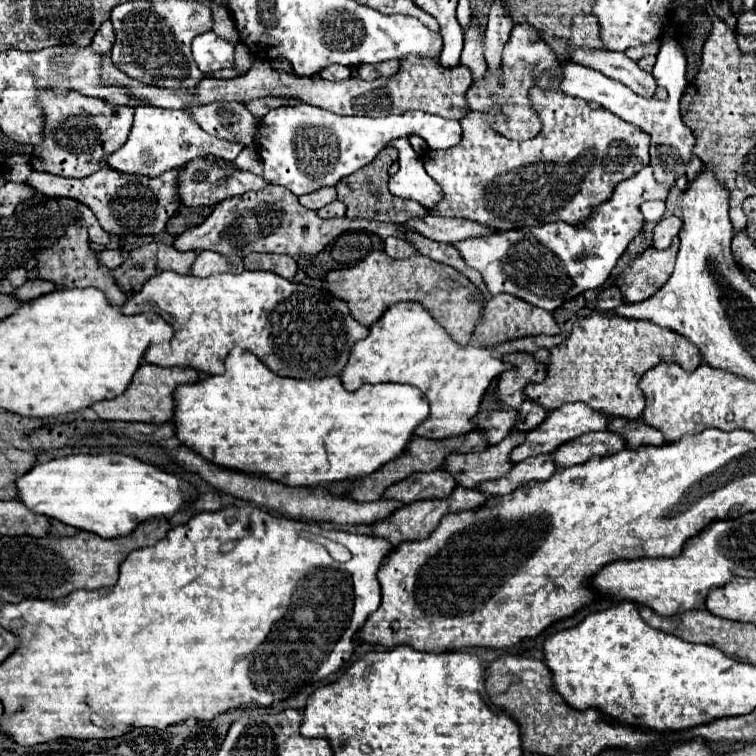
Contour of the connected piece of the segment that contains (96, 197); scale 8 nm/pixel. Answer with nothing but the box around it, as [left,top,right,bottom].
[29,166,183,234]

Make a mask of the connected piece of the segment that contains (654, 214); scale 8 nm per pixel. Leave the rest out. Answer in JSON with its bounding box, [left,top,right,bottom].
[640,200,665,224]

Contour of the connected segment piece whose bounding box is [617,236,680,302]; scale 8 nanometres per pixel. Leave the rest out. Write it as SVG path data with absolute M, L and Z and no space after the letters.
M676 236L667 250L649 248L639 258L635 258L617 280L617 286L623 292L623 300L641 302L653 296L671 276L679 246L680 239Z

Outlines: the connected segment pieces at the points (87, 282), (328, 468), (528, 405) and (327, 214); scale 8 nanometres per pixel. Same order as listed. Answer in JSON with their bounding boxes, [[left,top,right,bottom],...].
[[37,226,127,306],[175,348,429,486],[515,400,547,430],[317,200,345,218]]

